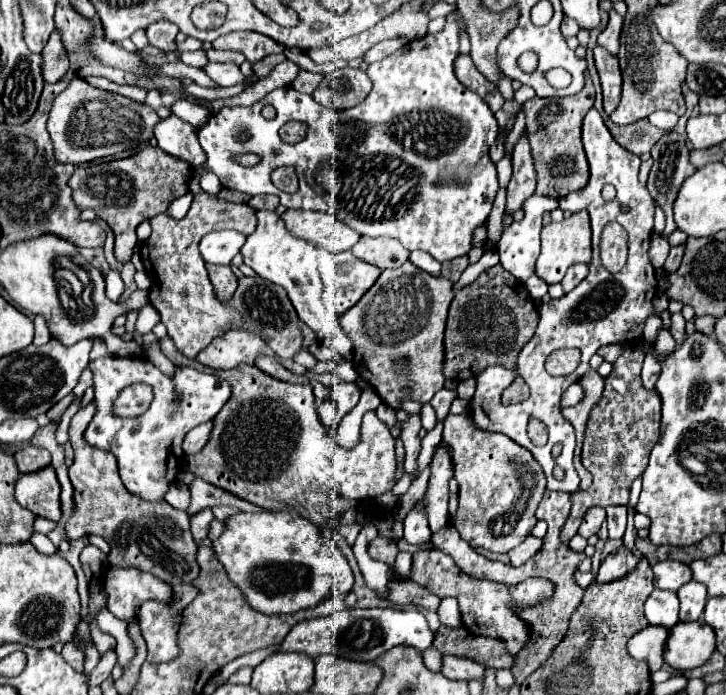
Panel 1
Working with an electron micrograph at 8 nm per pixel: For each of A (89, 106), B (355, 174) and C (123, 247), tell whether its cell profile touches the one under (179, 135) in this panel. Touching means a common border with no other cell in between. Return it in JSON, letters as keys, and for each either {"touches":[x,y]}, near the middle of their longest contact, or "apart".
{"A":{"touches":[154,128]},"B":{"touches":[202,148]},"C":{"touches":[177,157]}}

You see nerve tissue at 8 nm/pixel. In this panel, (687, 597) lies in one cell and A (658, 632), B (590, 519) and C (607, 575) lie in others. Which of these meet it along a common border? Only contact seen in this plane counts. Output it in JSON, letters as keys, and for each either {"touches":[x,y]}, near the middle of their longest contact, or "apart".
{"A":"apart","B":"apart","C":"apart"}

